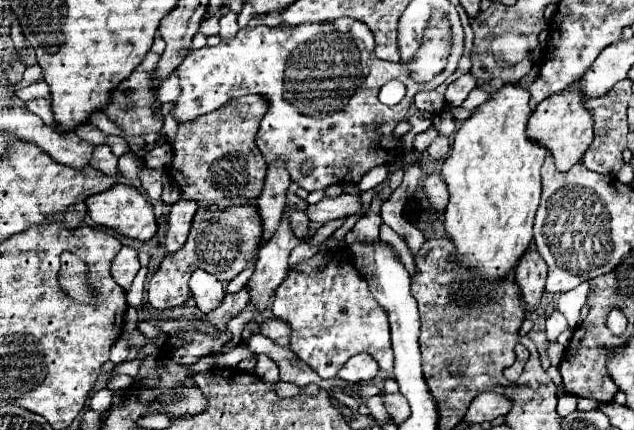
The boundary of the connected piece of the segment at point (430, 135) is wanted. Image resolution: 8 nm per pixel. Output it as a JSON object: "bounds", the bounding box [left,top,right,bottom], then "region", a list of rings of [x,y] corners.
{"bounds":[415,126,437,152],"region":[[[431,126],[431,128],[427,128],[425,132],[421,132],[421,134],[417,134],[417,138],[415,138],[415,150],[419,150],[419,152],[425,152],[427,148],[429,148],[429,144],[433,142],[437,138],[437,130]]]}

